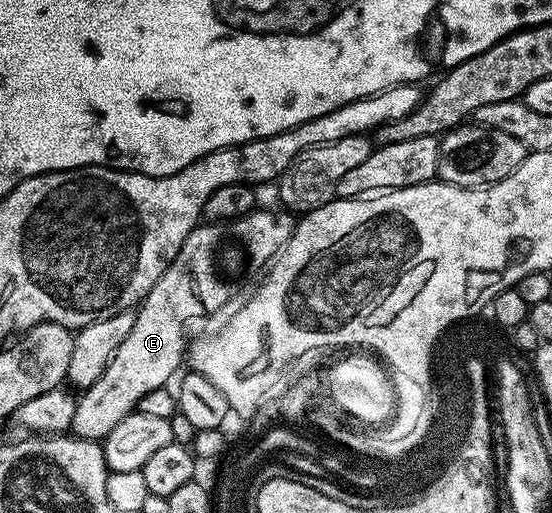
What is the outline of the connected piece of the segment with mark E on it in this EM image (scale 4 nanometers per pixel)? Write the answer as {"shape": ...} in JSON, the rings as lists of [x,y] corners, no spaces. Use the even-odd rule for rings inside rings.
{"shape":[[[256,208],[250,210],[245,216],[228,222],[204,221],[196,226],[193,232],[189,232],[185,244],[181,244],[181,252],[177,252],[177,256],[169,264],[169,268],[165,268],[161,280],[157,280],[157,284],[153,284],[151,291],[139,303],[135,310],[133,328],[129,332],[129,336],[125,336],[125,340],[121,340],[121,348],[117,348],[113,360],[109,360],[109,368],[105,368],[105,372],[101,372],[97,384],[93,384],[76,397],[77,412],[73,412],[70,433],[76,438],[102,443],[103,439],[109,436],[109,432],[113,432],[113,428],[117,428],[117,424],[121,424],[121,420],[125,420],[125,416],[136,413],[141,396],[153,392],[153,388],[167,386],[170,378],[174,379],[180,373],[179,365],[182,362],[184,365],[185,355],[189,350],[189,338],[183,335],[187,330],[187,321],[197,317],[198,314],[211,314],[226,304],[227,293],[230,292],[231,285],[243,274],[243,250],[278,252],[286,246],[292,229],[292,219],[282,218],[281,215],[274,214],[271,210]]]}

